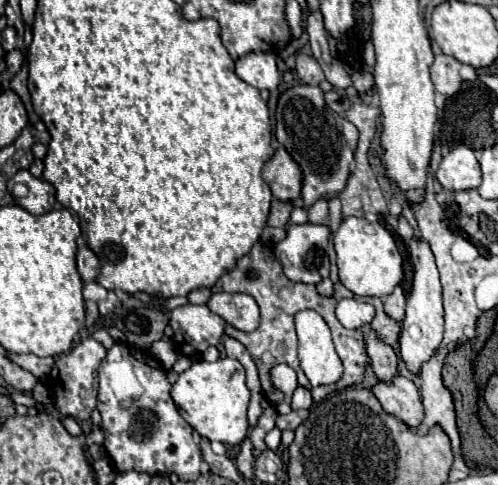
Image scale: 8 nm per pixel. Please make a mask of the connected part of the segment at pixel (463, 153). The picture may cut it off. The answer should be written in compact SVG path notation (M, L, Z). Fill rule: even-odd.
M458 145L448 155L444 155L436 171L436 179L444 189L450 191L476 189L480 185L482 173L472 149L466 145Z

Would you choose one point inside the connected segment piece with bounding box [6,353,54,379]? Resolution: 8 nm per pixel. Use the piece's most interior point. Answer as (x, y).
(39, 366)

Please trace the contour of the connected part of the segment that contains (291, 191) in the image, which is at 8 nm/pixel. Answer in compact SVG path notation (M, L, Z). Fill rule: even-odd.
M280 145L274 157L264 165L262 179L272 189L272 195L280 201L294 201L302 191L302 169Z

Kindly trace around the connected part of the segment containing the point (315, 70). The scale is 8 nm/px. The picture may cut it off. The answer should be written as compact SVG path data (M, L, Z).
M300 53L296 57L296 73L308 85L318 85L320 81L324 81L324 71L316 63L316 59L312 59L310 55L304 55L304 53Z

